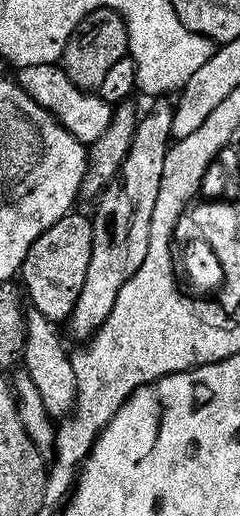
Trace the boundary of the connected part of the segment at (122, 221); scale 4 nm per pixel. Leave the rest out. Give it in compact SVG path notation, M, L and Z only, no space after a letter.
M157 101L153 112L142 118L137 124L135 141L127 161L123 161L121 172L113 184L105 190L96 204L97 215L93 221L93 252L91 269L87 269L87 281L83 284L83 293L79 293L79 305L71 320L73 335L81 341L88 341L97 330L111 317L123 285L143 269L151 245L151 221L155 217L155 201L159 201L159 189L163 181L163 169L167 165L169 149L174 142L173 113L174 104L169 101Z

